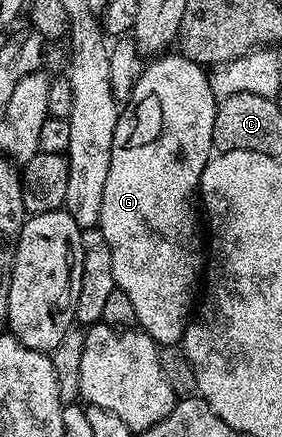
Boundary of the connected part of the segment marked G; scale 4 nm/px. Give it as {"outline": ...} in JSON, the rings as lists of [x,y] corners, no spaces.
{"outline":[[[166,53],[150,63],[153,64],[142,70],[129,102],[117,116],[99,226],[111,248],[111,273],[115,273],[116,287],[123,289],[131,300],[137,327],[161,347],[171,347],[184,340],[185,324],[199,295],[199,276],[203,271],[199,188],[203,169],[215,151],[213,130],[219,101],[209,84],[206,68],[195,61],[180,53]]]}

